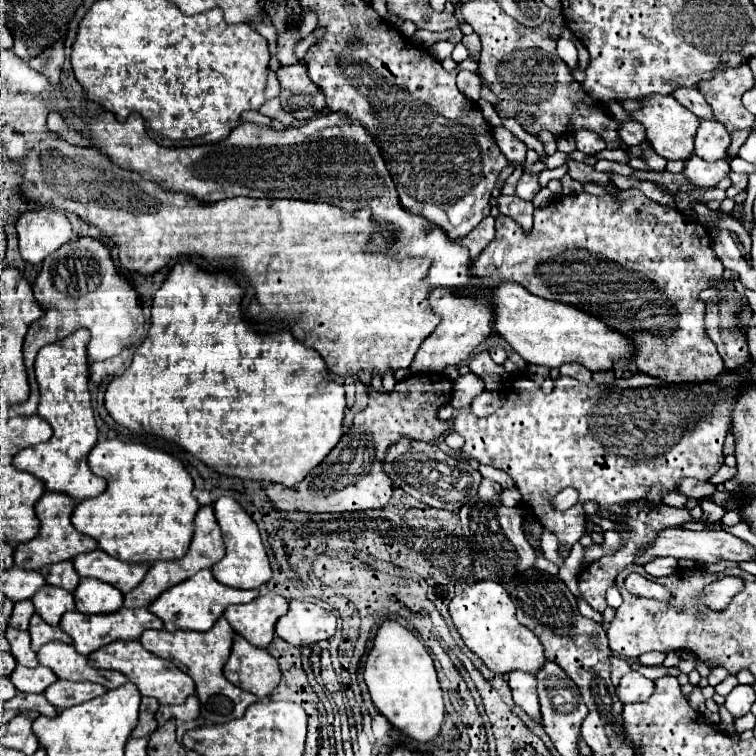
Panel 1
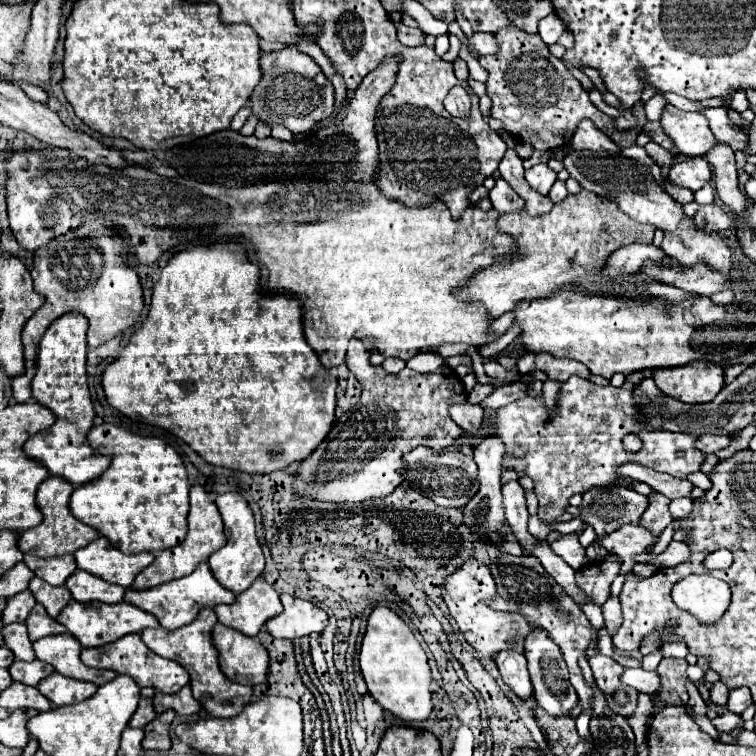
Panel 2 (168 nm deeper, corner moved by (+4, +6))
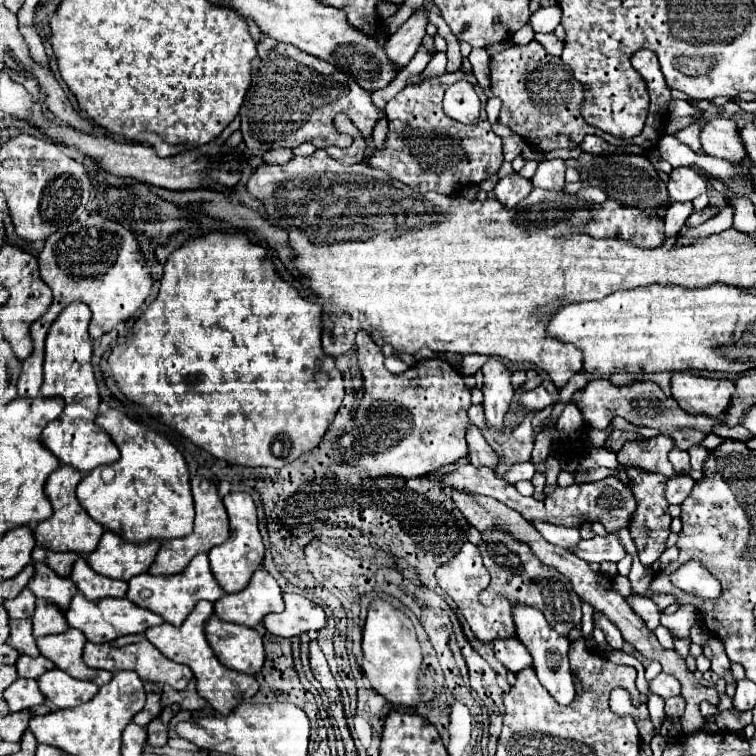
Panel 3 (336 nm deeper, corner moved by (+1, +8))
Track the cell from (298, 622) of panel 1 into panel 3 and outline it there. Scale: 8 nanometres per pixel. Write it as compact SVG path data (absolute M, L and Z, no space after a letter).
M285 594L285 610L281 614L267 614L265 628L281 638L293 638L309 630L321 630L327 622L325 612L315 602L299 594Z

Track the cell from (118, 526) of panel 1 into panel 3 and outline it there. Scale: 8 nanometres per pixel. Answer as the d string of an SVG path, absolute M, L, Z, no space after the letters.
M109 408L95 422L117 442L121 458L115 464L95 468L79 482L77 498L87 514L103 524L105 530L129 542L169 540L191 534L195 510L189 470L181 452L165 436L138 425L121 410Z

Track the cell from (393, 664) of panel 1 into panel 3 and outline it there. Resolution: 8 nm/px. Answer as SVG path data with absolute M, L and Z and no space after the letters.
M375 598L369 602L365 626L363 626L363 674L371 682L371 688L377 690L385 700L397 706L411 708L419 702L417 690L417 674L421 668L421 646L415 636L413 622L397 608L393 608L387 600Z

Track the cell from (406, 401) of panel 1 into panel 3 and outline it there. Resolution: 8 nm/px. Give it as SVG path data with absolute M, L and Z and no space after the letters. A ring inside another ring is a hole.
M359 332L355 344L357 344L357 362L365 380L365 394L353 418L353 428L347 430L347 434L341 438L339 448L343 458L347 458L353 466L359 466L359 470L371 476L379 476L381 472L385 472L385 474L399 474L403 478L419 478L435 472L441 466L453 464L469 454L465 434L469 430L467 410L471 404L469 402L471 392L463 384L463 376L459 376L459 372L447 360L429 358L417 362L403 374L391 374L383 366L381 346L377 346L367 332ZM413 376L419 378L419 384L415 388L411 386Z

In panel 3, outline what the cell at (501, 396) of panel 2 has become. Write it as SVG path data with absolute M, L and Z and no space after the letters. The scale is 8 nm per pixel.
M543 386L535 388L535 390L529 390L529 392L521 392L517 396L517 402L523 404L525 408L529 410L541 410L549 404L555 404L555 396L551 396Z

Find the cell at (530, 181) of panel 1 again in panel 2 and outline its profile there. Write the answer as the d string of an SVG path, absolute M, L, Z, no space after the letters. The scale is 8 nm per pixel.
M536 164L530 170L526 170L524 178L532 190L536 190L540 194L548 194L552 184L556 182L556 172L550 170L546 164Z

